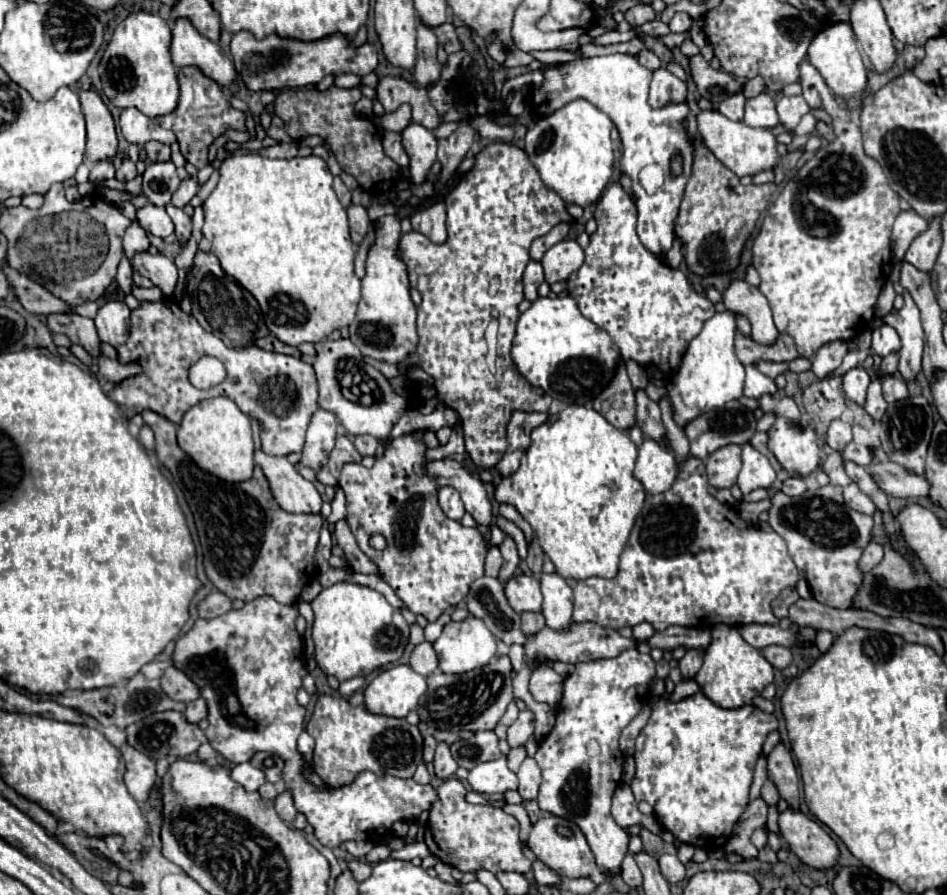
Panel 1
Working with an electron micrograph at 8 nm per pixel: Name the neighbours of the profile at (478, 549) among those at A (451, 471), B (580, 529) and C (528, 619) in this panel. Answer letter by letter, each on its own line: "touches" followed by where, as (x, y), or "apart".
A: touches (428, 474)
B: apart
C: apart

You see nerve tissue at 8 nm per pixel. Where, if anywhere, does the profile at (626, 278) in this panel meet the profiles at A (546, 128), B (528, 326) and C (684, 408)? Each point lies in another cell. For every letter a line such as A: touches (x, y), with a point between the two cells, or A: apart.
A: touches (602, 193)
B: touches (597, 325)
C: touches (688, 345)

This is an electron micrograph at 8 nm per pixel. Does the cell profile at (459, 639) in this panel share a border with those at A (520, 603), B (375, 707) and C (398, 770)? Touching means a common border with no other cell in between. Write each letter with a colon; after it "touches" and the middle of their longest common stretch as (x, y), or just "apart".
A: apart
B: apart
C: apart

